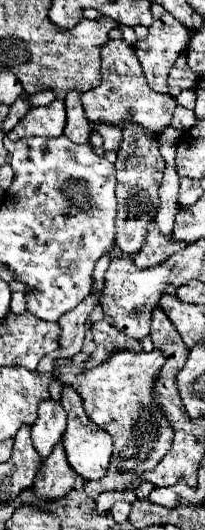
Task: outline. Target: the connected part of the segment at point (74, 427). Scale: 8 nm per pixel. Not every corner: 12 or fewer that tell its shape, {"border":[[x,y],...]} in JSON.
{"border":[[62,383],[68,429],[62,437],[70,467],[100,479],[112,437],[90,423],[82,397]]}

